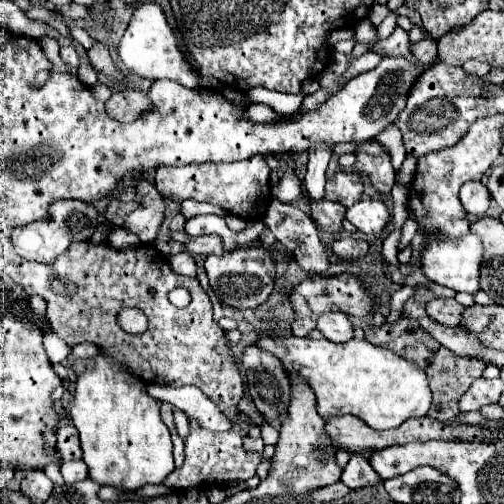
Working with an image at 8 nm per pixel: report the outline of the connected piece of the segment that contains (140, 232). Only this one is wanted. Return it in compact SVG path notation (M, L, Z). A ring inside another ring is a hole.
M147 180L137 182L137 198L141 200L141 208L137 208L133 214L129 214L123 222L123 230L133 232L139 236L143 244L155 242L159 226L163 222L165 212L165 198L157 194L155 186Z

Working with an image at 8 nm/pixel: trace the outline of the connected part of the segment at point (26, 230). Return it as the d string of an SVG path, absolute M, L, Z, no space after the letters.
M59 200L49 208L49 218L31 222L27 226L13 230L15 252L31 262L51 264L59 254L63 254L73 242L85 242L97 230L97 210L81 200Z

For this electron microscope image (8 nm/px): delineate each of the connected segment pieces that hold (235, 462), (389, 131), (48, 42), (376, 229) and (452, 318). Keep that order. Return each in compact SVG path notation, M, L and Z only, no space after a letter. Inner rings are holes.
M193 418L189 420L189 436L185 438L185 462L181 468L175 468L165 480L163 486L171 490L189 490L189 488L201 488L209 490L213 486L231 484L231 482L243 482L257 474L257 466L263 460L261 452L247 452L243 448L245 430L237 424L233 424L227 432L211 432L207 428L201 428Z
M391 124L391 126L387 126L387 128L377 136L377 140L381 140L381 142L389 148L391 160L393 160L393 168L399 172L399 170L401 170L401 164L403 164L403 160L405 160L405 156L407 156L405 146L403 146L403 134L399 134L397 126Z
M41 38L39 42L41 42L47 58L55 66L55 70L59 70L59 72L77 72L77 68L71 68L67 64L63 64L63 60L59 58L59 44L57 44L57 40L53 40L53 38Z
M361 198L355 206L347 208L347 220L365 234L379 234L389 222L387 206L377 198Z
M441 298L435 300L435 308L427 308L427 316L439 324L447 326L461 326L465 306L459 304L455 298Z

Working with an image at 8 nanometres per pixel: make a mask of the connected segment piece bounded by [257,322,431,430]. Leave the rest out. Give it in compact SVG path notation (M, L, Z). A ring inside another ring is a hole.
M265 322L257 344L273 352L283 362L285 370L289 370L291 364L301 372L317 396L317 412L323 418L353 414L375 430L389 430L409 418L427 416L431 408L431 388L425 370L367 340L353 338L345 344L333 344L325 338L309 340L293 334L275 338L271 322Z

